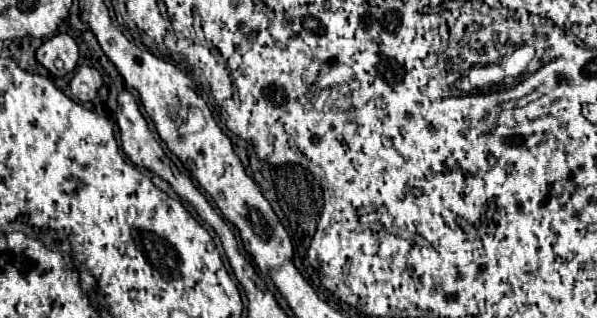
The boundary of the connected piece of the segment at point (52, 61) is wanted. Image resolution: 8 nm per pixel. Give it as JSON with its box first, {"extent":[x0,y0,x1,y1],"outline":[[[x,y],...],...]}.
{"extent":[35,34,79,76],"outline":[[[57,34],[39,46],[35,56],[53,76],[65,76],[77,66],[79,48],[69,34]]]}

